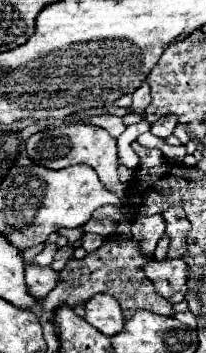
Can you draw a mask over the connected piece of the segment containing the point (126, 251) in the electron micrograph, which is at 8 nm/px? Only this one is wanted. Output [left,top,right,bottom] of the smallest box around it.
[43,236,173,320]

